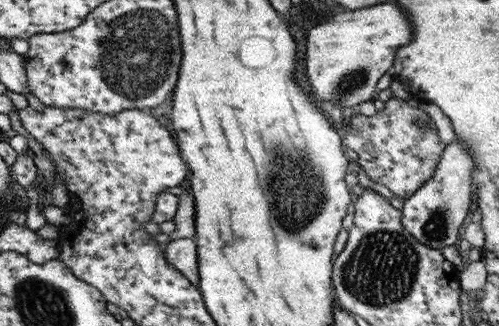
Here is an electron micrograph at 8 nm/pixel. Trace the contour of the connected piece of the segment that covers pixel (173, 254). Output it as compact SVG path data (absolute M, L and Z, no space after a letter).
M194 238L171 240L164 246L165 259L173 269L179 270L195 287L199 285L198 253Z

